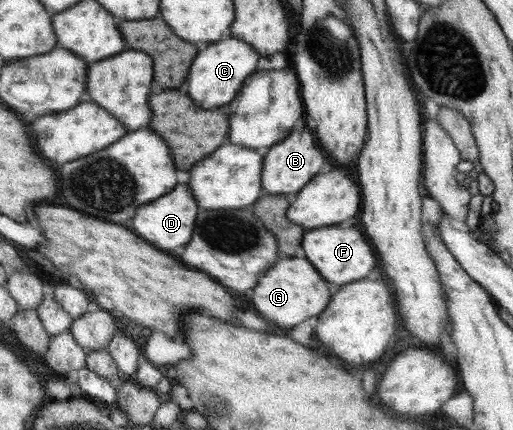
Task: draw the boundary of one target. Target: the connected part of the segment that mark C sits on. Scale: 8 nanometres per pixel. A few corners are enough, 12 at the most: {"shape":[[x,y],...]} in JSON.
{"shape":[[202,46],[187,95],[205,110],[232,102],[256,71],[254,47]]}

